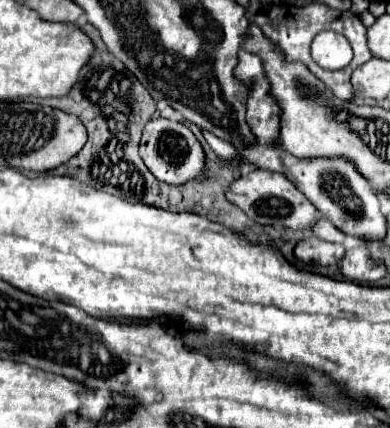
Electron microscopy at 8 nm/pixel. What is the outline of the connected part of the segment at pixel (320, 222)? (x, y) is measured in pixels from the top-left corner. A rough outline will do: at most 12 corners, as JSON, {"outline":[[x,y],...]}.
{"outline":[[317,219],[307,229],[311,235],[343,243],[345,235],[329,221]]}

